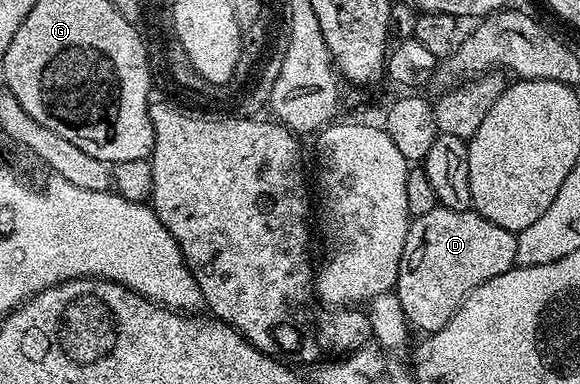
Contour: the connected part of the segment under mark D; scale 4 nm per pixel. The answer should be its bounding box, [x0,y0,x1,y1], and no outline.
[394,205,517,333]

